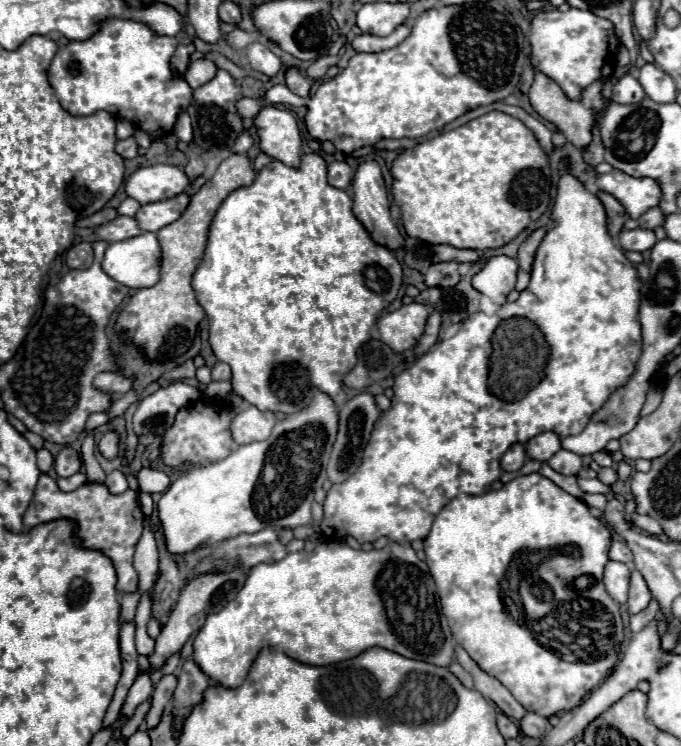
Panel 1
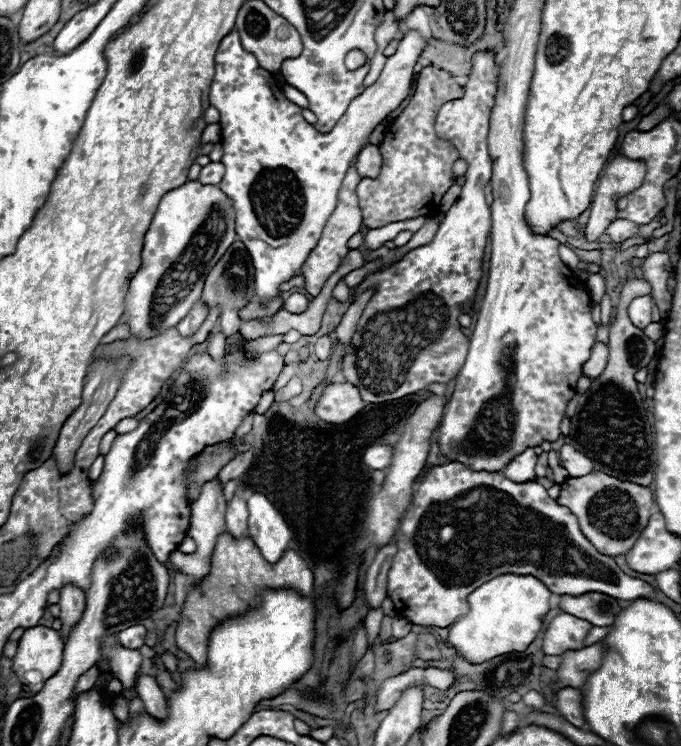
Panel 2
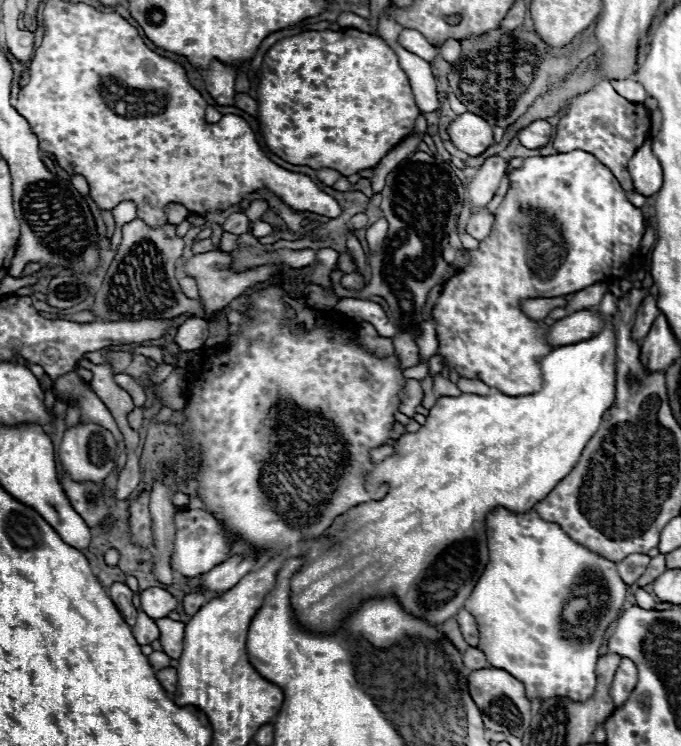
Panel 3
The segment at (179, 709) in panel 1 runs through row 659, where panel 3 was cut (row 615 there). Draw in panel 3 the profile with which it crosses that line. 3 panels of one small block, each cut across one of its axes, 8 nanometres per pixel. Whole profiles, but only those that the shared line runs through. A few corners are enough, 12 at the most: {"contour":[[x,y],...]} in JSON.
{"contour":[[204,592],[184,596],[184,612],[194,616],[204,604]]}

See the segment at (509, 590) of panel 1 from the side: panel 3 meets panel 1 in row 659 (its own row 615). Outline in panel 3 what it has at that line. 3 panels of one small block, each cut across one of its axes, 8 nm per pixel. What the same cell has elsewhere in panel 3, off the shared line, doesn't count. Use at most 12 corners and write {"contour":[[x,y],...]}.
{"contour":[[496,506],[464,602],[528,700],[584,702],[616,562]]}

